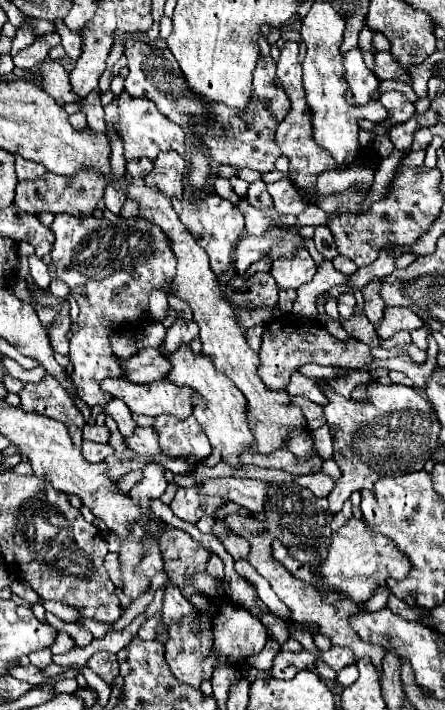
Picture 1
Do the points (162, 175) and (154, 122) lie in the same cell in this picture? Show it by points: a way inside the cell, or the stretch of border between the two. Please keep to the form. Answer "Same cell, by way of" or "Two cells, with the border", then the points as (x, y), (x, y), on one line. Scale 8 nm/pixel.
Two cells, with the border (153, 161), (155, 161), (155, 158), (157, 158), (157, 156), (161, 152), (168, 151), (178, 152), (182, 157), (187, 158)

